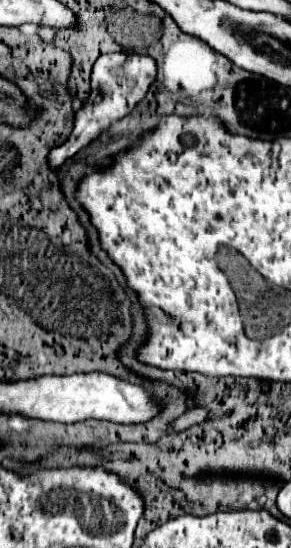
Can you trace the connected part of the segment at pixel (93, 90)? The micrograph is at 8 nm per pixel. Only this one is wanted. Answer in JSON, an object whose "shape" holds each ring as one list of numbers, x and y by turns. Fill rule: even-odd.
{"shape":[[108,53,100,55,92,67,90,75,90,97,76,111,74,131,68,141,50,151,50,167,60,167,66,159,74,157,80,149,84,149,90,141,94,141,102,131,106,131,112,123,126,117,140,101,144,101,150,85,156,81,158,67,156,59,140,53]]}

